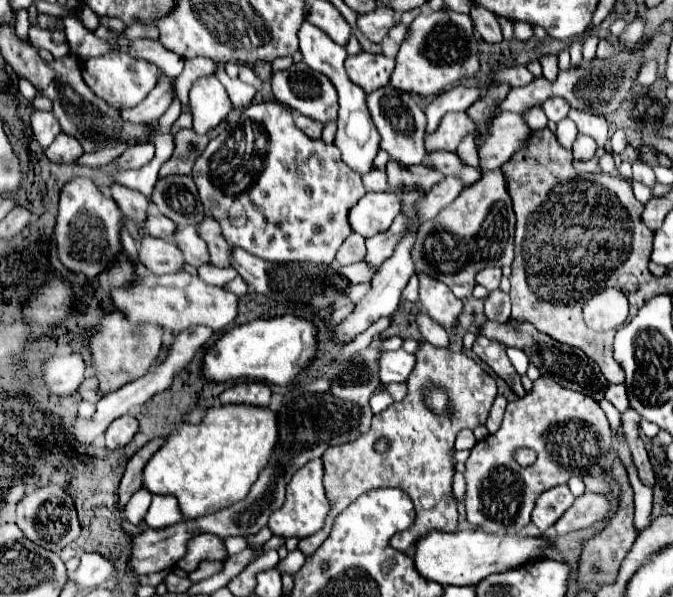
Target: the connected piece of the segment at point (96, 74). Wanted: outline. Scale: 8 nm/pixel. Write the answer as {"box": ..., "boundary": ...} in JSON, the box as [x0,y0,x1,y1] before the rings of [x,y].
{"box":[81,49,157,109],"boundary":[[[113,49],[99,57],[87,57],[87,61],[81,61],[81,75],[87,87],[115,109],[135,107],[157,85],[157,67],[121,49]]]}

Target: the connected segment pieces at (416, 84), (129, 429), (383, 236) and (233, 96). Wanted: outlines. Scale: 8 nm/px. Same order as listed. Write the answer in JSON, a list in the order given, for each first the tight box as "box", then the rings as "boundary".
[{"box":[391,9,481,97],"boundary":[[[451,9],[417,15],[417,19],[409,25],[397,53],[397,65],[391,75],[391,85],[395,89],[403,89],[405,93],[417,93],[427,97],[445,91],[461,79],[473,77],[481,69],[477,39],[473,31],[475,27],[471,17],[455,13]]]},{"box":[105,415,139,449],"boundary":[[[123,415],[123,417],[115,419],[105,431],[107,447],[109,449],[117,449],[117,447],[127,445],[133,439],[133,435],[137,433],[137,429],[139,429],[139,423],[131,415]]]},{"box":[363,213,405,267],"boundary":[[[401,213],[387,231],[377,233],[375,237],[369,237],[365,241],[365,247],[367,247],[367,255],[363,259],[365,263],[369,263],[373,267],[379,267],[387,257],[391,257],[391,253],[395,249],[395,243],[399,241],[399,237],[401,237],[401,233],[405,229],[405,221],[403,219],[405,219],[405,215]]]},{"box":[215,65,255,107],"boundary":[[[219,65],[215,73],[217,73],[217,79],[223,83],[223,87],[225,87],[225,91],[227,91],[227,95],[229,95],[229,99],[231,99],[233,105],[243,105],[243,107],[251,105],[251,101],[255,97],[255,89],[251,85],[243,83],[241,79],[231,79],[225,73],[223,65]]]}]

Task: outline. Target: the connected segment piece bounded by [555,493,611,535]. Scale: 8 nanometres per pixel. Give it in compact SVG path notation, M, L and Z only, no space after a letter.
M585 493L577 497L573 507L569 507L565 515L555 523L555 531L559 535L567 535L571 531L591 527L593 523L601 521L609 513L609 509L611 509L611 503L607 497Z

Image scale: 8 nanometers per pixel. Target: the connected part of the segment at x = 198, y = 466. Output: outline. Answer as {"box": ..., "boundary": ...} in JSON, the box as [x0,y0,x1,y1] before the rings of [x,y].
{"box":[143,405,279,519],"boundary":[[[255,405],[211,407],[199,425],[183,423],[151,457],[143,485],[157,495],[175,495],[185,517],[197,519],[243,501],[279,441],[275,411]]]}

